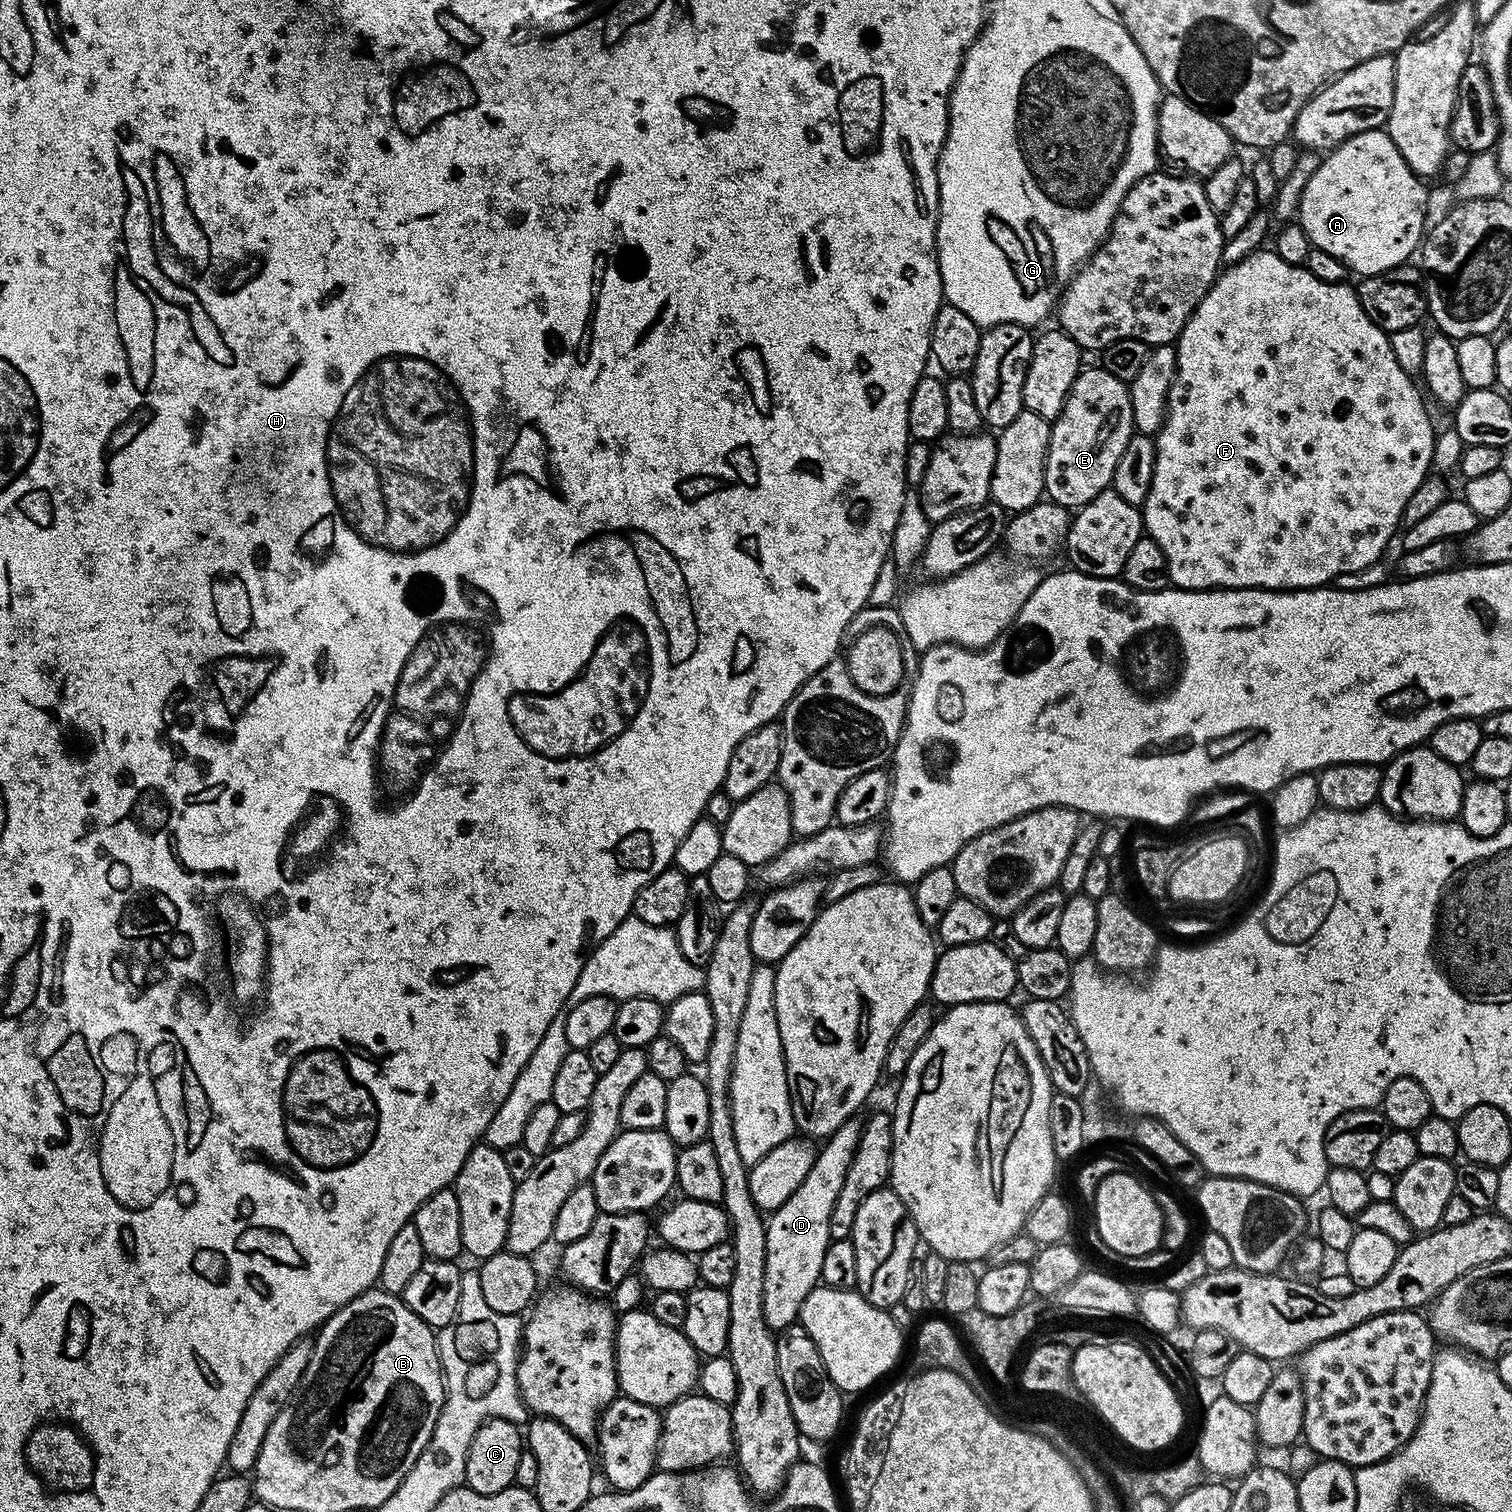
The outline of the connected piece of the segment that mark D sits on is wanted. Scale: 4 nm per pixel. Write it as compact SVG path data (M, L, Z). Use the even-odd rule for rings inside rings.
M853 1118L846 1121L832 1136L823 1141L822 1147L814 1158L814 1166L810 1166L810 1174L778 1206L778 1210L771 1213L766 1220L766 1282L762 1282L762 1310L773 1330L787 1330L791 1324L797 1323L802 1310L802 1302L806 1302L808 1295L820 1284L822 1274L822 1257L826 1255L826 1246L830 1240L830 1210L834 1210L834 1202L838 1202L838 1194L842 1190L842 1182L846 1182L846 1170L850 1170L850 1162L858 1150L858 1142L862 1138L863 1123Z

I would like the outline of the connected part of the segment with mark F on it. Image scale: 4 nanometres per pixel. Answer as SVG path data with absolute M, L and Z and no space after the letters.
M1257 250L1251 252L1246 258L1242 258L1237 264L1227 265L1217 275L1210 290L1202 298L1202 302L1192 312L1186 326L1180 331L1176 341L1176 373L1172 379L1172 385L1168 391L1168 409L1164 411L1164 421L1154 439L1156 442L1156 457L1154 458L1154 478L1150 482L1150 490L1146 494L1142 505L1144 518L1144 531L1164 555L1164 572L1169 576L1171 587L1185 588L1187 592L1207 592L1218 588L1263 588L1265 590L1303 590L1306 588L1323 588L1331 585L1335 576L1344 576L1347 572L1359 574L1366 566L1377 563L1380 556L1388 548L1396 528L1401 527L1400 519L1406 502L1410 502L1410 494L1422 486L1424 477L1429 475L1432 465L1432 451L1435 448L1437 429L1432 429L1432 420L1428 417L1428 408L1424 405L1425 393L1416 389L1413 377L1398 364L1398 359L1391 349L1389 333L1382 331L1370 318L1366 318L1366 310L1362 310L1362 302L1358 298L1355 287L1351 283L1326 282L1316 278L1305 266L1291 264L1283 261L1274 250Z

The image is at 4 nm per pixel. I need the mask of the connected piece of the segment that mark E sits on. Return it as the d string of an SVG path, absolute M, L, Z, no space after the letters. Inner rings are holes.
M1103 366L1095 367L1081 370L1074 386L1070 386L1070 394L1062 410L1056 415L1056 419L1051 421L1052 433L1044 467L1044 490L1051 503L1069 510L1086 506L1086 502L1098 498L1098 494L1109 491L1118 458L1122 458L1122 450L1126 450L1130 438L1134 435L1128 384L1114 378L1114 374L1110 374Z

